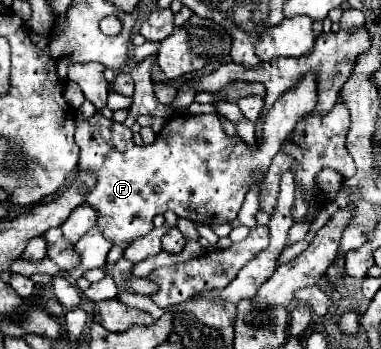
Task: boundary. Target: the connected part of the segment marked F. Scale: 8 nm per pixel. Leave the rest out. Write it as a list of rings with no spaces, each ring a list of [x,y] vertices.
[[[306,75],[294,91],[286,91],[278,103],[274,103],[270,111],[263,116],[262,145],[256,151],[250,151],[248,145],[242,139],[232,139],[224,133],[220,121],[216,115],[190,115],[182,113],[172,117],[164,129],[156,135],[156,141],[152,145],[134,145],[132,131],[116,121],[108,121],[102,115],[94,115],[90,121],[78,121],[76,123],[76,143],[80,147],[80,161],[78,171],[92,173],[96,179],[96,185],[90,189],[90,193],[84,195],[84,205],[90,205],[94,211],[98,211],[98,229],[106,239],[110,239],[112,245],[120,243],[132,243],[134,239],[146,235],[154,229],[152,219],[158,213],[166,213],[172,209],[178,217],[186,217],[194,223],[214,225],[214,223],[230,223],[238,217],[238,211],[242,207],[242,201],[254,183],[254,173],[266,173],[272,163],[272,159],[282,149],[284,139],[290,135],[298,119],[314,109],[316,103],[316,79],[314,75]]]

